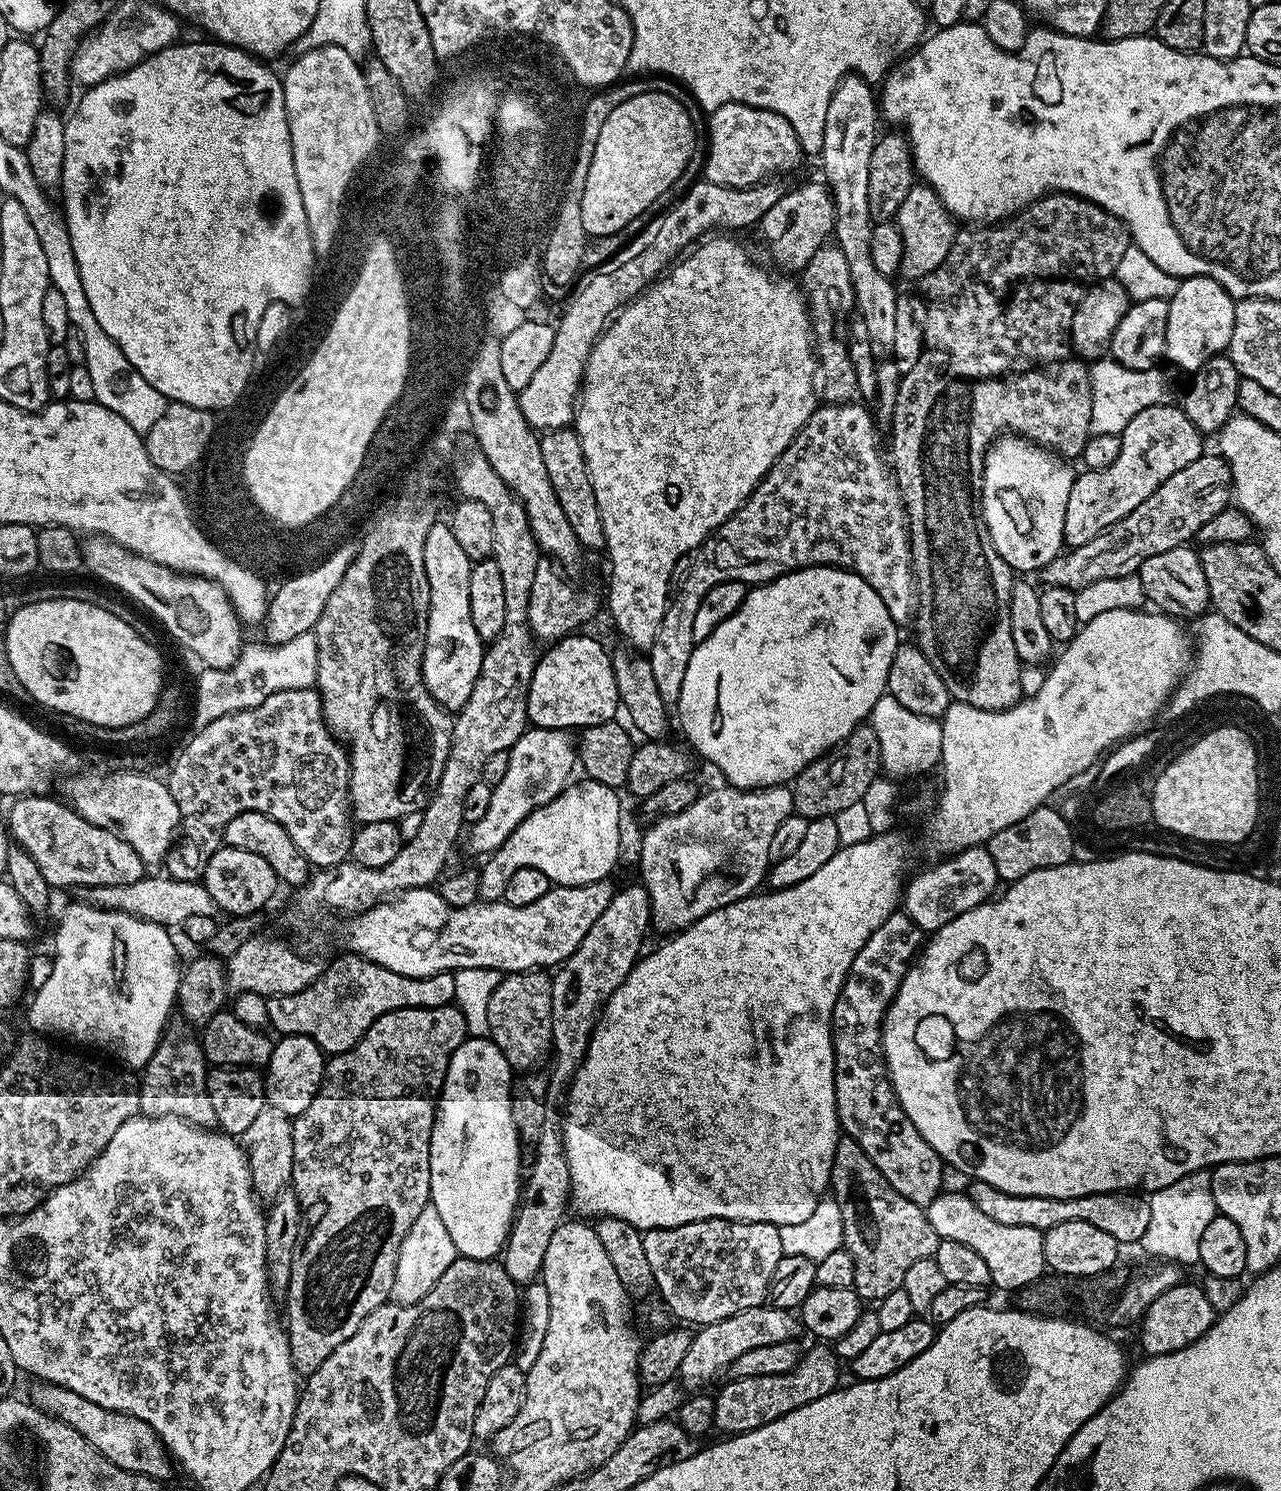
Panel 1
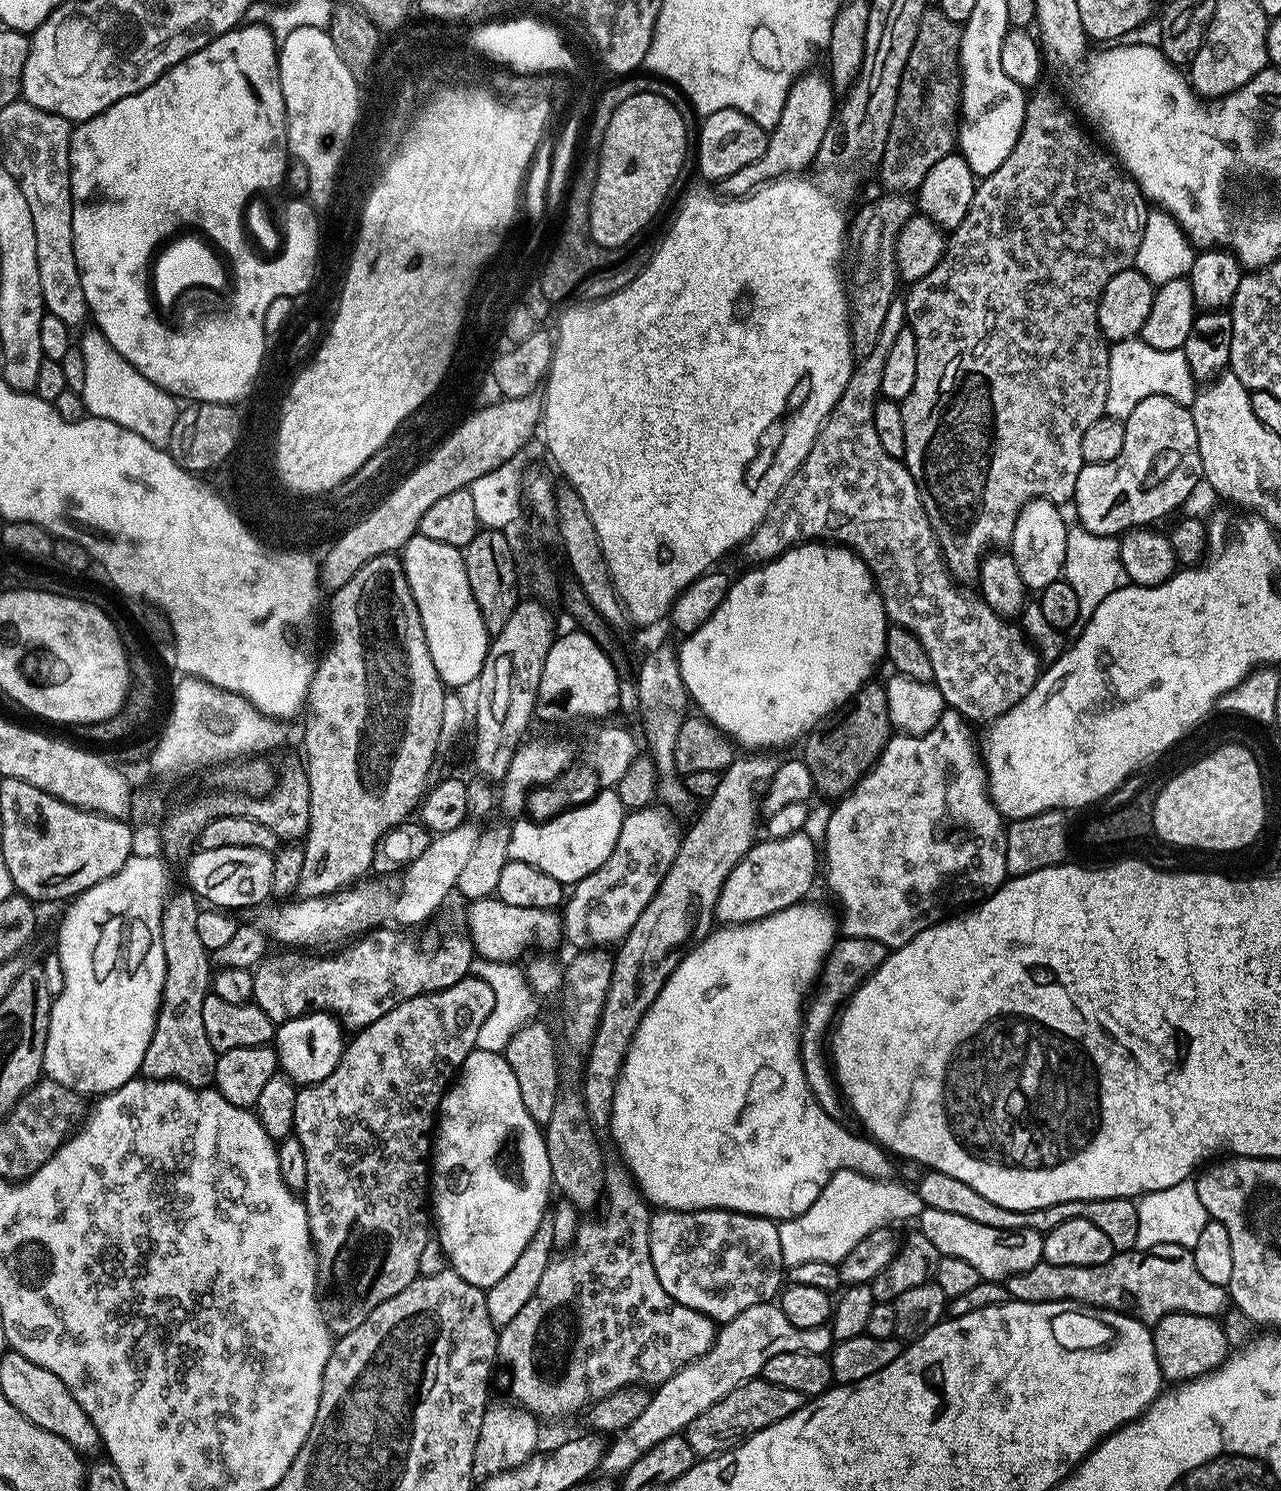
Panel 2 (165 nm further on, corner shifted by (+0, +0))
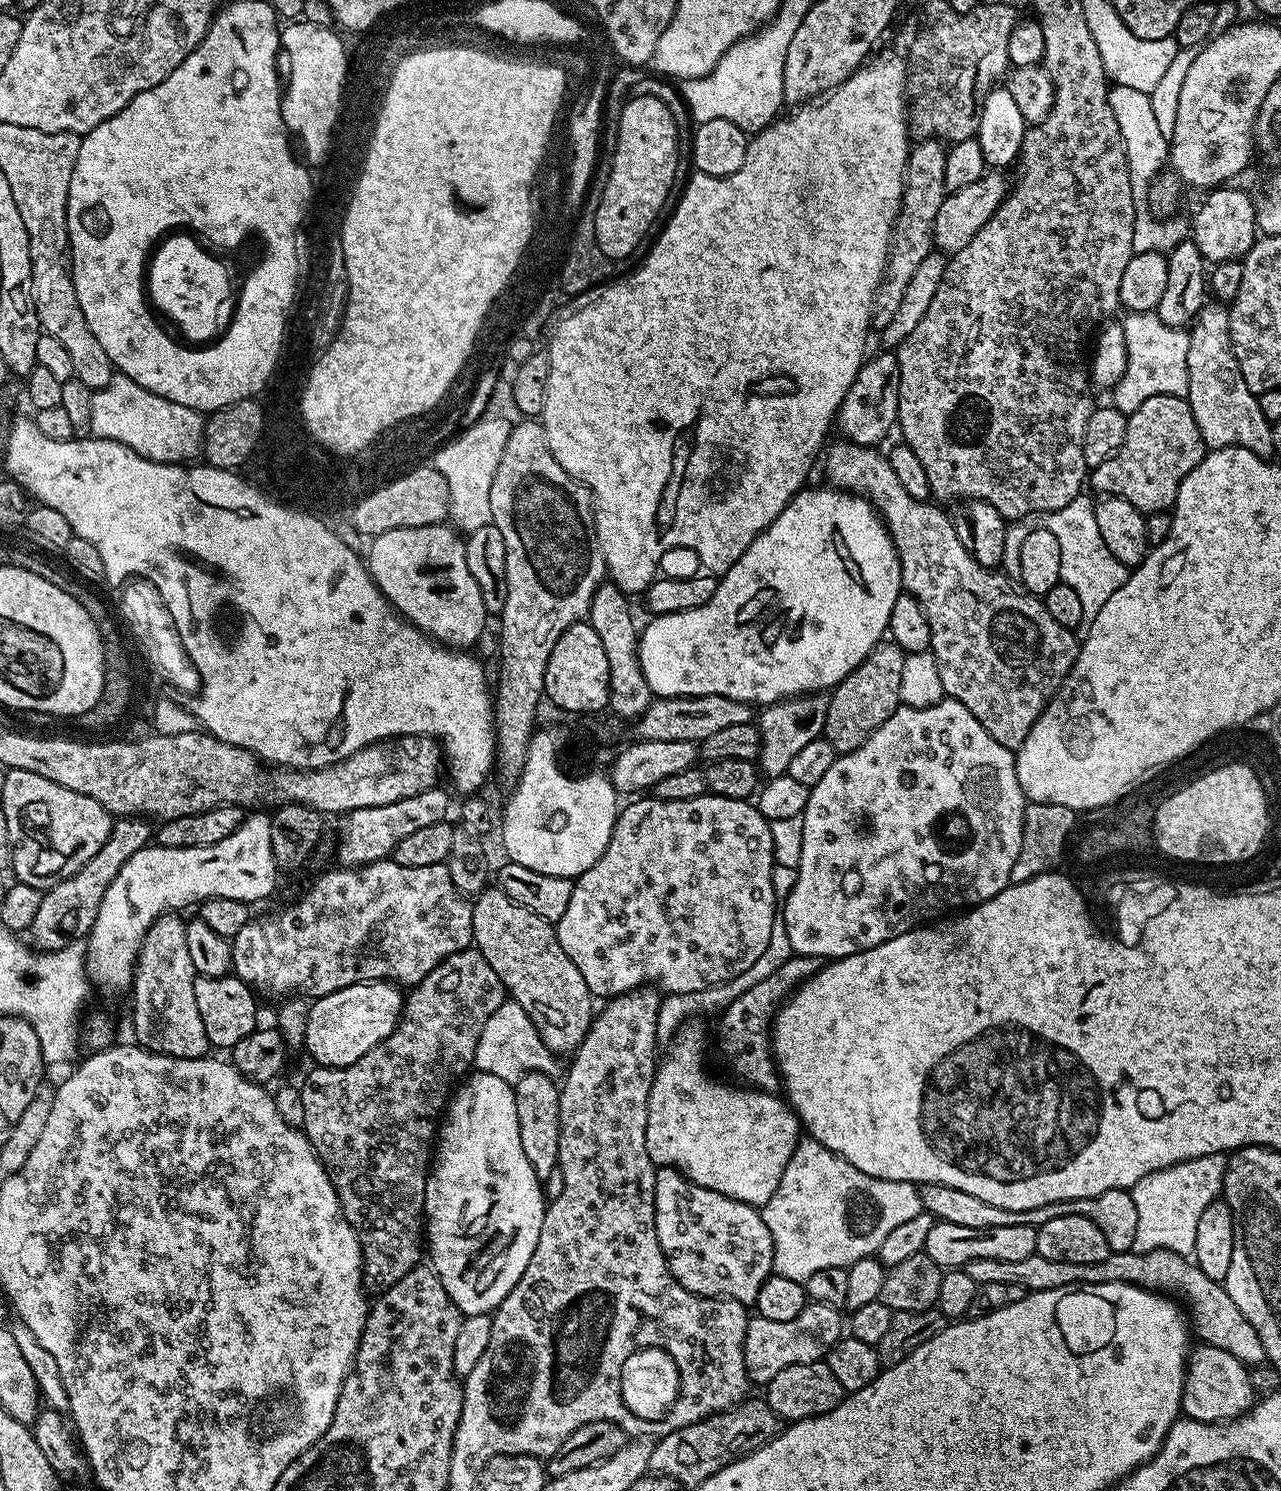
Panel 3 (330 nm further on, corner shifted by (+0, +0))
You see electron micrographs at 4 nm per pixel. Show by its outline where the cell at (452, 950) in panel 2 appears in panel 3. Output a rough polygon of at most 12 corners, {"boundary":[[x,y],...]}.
{"boundary":[[447,863],[337,867],[231,937],[257,993],[415,986],[473,947]]}

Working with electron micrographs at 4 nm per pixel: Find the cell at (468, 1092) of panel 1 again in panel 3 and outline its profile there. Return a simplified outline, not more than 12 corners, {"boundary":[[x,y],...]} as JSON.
{"boundary":[[516,1090],[451,1093],[426,1182],[430,1266],[464,1316],[508,1297],[546,1197]]}

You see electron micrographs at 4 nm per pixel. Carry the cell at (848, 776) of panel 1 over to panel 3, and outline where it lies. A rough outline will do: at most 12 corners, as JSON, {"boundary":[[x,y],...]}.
{"boundary":[[877,643],[831,691],[823,739],[852,753],[900,707],[906,654]]}

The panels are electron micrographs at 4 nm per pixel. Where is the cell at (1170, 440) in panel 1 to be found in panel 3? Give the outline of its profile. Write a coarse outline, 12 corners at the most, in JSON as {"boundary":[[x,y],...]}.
{"boundary":[[1185,397],[1146,398],[1093,493],[1168,512],[1202,462]]}

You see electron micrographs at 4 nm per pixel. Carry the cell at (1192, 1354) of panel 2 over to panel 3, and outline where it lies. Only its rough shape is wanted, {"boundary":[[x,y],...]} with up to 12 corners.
{"boundary":[[1201,1343],[1186,1364],[1181,1413],[1203,1424],[1254,1404],[1249,1365]]}

